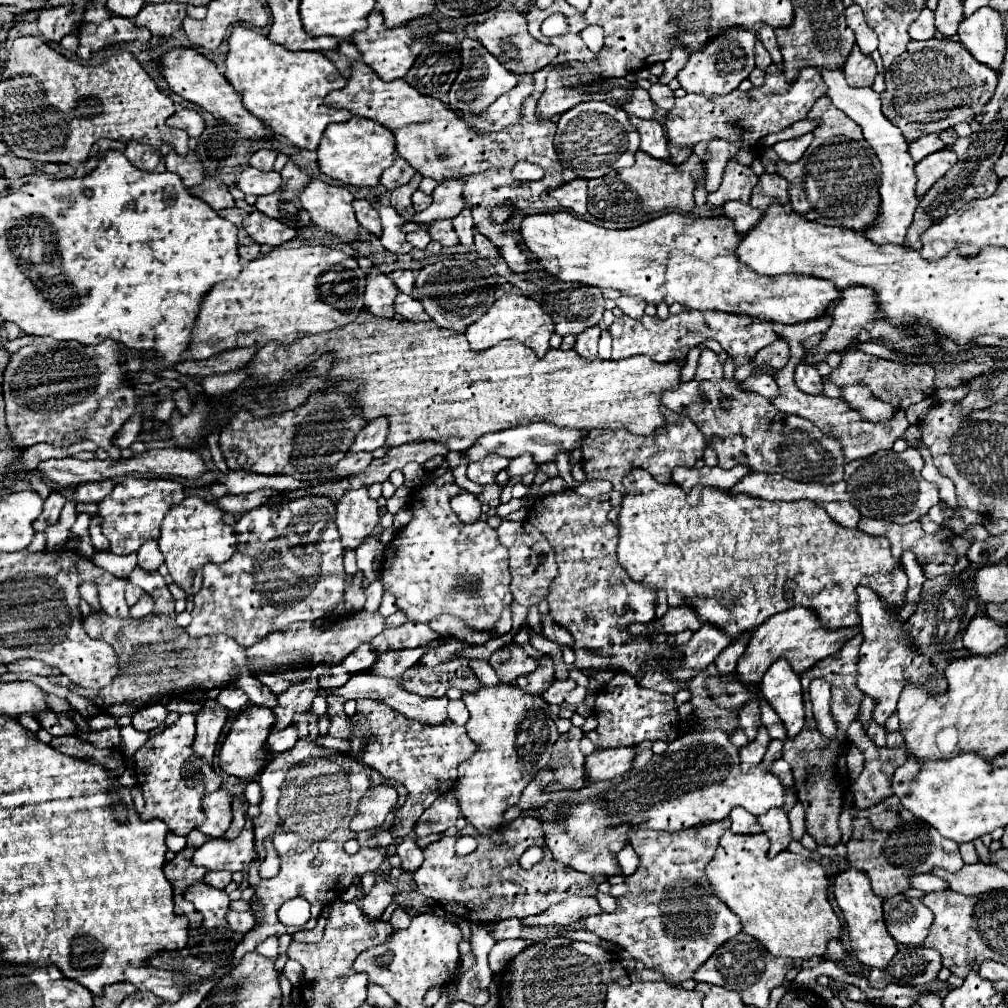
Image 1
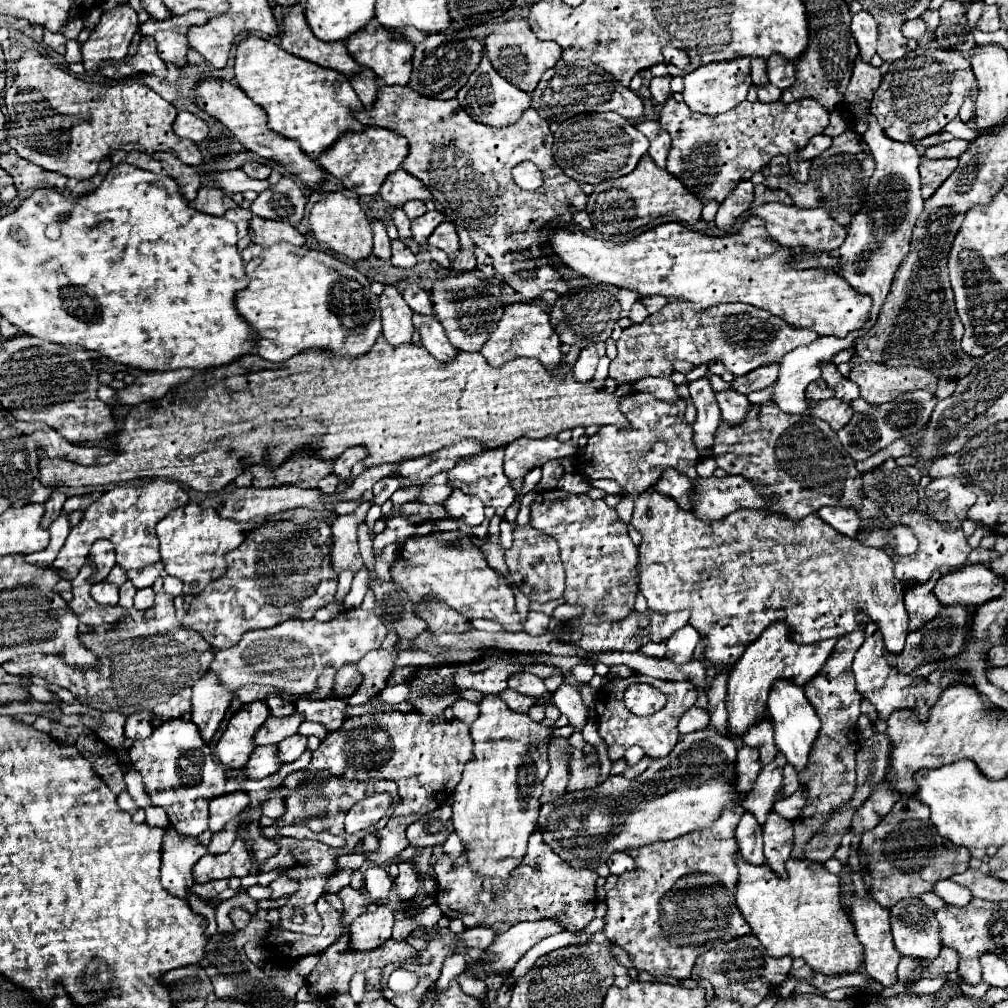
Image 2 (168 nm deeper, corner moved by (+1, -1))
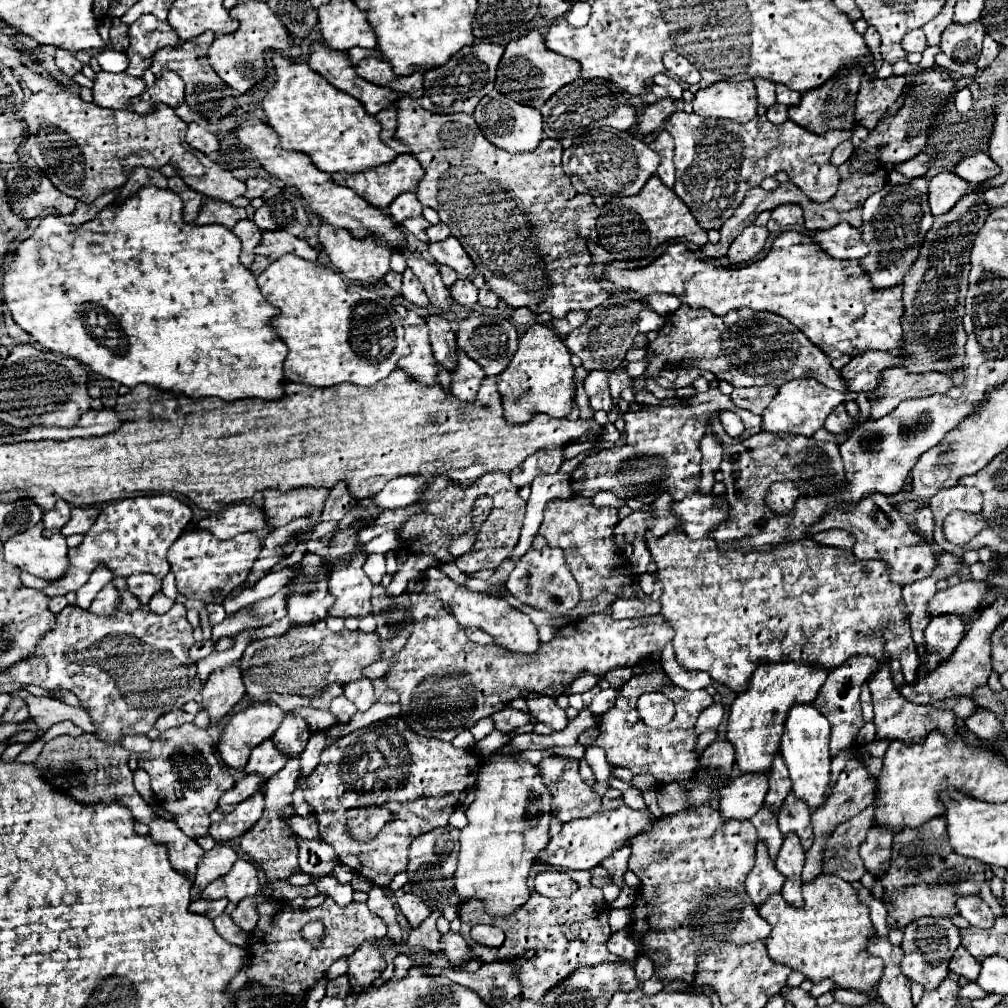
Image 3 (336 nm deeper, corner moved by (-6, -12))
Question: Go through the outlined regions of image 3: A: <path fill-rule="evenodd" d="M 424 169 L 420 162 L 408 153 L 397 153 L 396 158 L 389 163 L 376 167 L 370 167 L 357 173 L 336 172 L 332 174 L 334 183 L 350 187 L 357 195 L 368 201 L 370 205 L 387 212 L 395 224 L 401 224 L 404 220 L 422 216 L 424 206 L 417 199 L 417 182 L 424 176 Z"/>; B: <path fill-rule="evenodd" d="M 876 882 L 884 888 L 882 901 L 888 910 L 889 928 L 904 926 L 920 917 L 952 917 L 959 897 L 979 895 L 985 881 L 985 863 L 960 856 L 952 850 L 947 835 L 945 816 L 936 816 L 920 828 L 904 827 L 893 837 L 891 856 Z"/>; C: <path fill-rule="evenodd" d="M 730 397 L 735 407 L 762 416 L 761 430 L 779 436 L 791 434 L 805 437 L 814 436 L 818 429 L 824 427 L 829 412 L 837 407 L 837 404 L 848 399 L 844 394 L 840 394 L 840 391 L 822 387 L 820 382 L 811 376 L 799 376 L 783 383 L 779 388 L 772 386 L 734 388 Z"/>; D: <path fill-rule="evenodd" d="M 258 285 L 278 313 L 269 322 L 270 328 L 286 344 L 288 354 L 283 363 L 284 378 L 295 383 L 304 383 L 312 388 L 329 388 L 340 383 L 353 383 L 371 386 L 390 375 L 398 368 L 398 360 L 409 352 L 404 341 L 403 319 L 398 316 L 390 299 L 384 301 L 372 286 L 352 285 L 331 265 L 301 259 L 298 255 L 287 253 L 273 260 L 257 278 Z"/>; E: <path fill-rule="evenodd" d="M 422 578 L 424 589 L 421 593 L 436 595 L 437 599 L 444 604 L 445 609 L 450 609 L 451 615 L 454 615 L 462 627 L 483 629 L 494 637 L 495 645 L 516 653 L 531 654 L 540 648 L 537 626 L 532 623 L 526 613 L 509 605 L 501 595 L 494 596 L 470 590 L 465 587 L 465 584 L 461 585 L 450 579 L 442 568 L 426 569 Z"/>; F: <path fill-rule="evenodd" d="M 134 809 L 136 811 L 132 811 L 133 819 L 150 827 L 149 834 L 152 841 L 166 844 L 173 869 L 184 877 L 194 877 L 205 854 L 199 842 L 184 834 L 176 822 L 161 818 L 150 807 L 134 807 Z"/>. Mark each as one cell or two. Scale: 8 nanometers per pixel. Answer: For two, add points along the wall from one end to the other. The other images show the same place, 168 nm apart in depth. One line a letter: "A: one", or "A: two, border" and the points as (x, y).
A: two, border (414, 192), (401, 192), (387, 205), (386, 210)
B: one
C: two, border (778, 388), (776, 394), (761, 412), (762, 415)
D: one
E: one
F: one

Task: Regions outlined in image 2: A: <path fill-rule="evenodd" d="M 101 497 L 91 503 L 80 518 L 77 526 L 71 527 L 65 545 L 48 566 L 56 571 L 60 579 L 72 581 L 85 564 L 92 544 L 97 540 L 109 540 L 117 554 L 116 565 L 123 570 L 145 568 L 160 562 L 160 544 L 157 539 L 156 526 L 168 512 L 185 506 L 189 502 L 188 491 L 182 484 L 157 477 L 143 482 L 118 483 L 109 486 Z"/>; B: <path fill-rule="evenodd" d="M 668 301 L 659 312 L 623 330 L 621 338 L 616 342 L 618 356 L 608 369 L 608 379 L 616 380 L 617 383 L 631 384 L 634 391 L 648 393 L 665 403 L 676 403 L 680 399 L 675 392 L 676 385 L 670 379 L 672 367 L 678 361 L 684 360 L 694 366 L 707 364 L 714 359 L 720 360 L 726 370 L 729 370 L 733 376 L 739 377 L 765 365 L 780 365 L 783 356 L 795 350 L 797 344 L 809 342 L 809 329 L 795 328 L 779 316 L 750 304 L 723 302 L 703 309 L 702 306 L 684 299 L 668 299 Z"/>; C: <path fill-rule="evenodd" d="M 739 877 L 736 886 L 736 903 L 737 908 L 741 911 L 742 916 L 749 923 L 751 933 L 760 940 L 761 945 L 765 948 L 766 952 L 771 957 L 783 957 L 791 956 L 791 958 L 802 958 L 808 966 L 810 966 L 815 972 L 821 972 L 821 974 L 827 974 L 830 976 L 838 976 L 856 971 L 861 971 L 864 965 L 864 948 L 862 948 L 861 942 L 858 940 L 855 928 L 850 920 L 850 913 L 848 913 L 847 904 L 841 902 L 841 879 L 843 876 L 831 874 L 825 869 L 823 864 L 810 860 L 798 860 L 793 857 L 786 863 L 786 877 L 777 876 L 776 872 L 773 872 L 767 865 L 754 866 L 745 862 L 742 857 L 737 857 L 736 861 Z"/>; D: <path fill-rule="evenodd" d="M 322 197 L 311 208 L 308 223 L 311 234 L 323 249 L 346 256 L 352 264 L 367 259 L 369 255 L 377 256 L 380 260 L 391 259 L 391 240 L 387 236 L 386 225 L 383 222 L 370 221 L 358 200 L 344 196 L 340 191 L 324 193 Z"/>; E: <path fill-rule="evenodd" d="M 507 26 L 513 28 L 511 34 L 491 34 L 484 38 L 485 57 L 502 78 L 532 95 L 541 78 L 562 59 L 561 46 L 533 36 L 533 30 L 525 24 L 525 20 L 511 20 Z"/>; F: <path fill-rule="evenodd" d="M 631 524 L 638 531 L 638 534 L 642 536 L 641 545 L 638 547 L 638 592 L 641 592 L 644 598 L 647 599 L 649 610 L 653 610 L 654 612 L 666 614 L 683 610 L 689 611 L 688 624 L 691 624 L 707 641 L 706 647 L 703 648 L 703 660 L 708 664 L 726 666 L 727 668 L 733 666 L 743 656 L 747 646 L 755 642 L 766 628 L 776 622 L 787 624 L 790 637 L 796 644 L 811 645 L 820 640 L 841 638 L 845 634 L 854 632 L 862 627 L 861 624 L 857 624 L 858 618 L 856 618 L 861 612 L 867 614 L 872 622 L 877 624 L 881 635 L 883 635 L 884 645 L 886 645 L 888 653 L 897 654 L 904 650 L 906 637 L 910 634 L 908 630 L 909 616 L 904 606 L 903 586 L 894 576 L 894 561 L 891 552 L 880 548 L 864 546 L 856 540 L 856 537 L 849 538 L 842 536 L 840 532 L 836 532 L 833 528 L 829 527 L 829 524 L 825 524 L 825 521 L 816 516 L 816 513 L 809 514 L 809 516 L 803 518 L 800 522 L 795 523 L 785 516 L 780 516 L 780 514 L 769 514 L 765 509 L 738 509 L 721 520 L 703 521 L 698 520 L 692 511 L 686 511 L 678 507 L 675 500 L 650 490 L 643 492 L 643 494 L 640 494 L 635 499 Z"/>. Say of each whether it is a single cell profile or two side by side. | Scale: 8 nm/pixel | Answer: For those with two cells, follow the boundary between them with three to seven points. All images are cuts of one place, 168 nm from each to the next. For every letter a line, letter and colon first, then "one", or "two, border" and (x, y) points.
A: one
B: two, border (669, 377), (649, 375), (638, 379), (632, 385)
C: one
D: two, border (371, 221), (370, 226), (373, 235), (372, 254)
E: one
F: one

